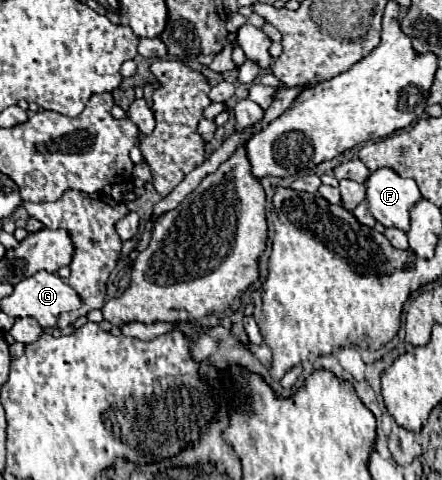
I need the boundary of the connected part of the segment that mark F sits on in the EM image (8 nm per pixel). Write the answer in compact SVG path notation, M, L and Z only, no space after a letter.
M377 169L365 185L371 215L385 227L409 231L409 211L423 199L417 183L401 177L393 169Z

